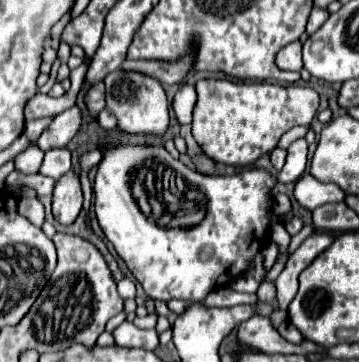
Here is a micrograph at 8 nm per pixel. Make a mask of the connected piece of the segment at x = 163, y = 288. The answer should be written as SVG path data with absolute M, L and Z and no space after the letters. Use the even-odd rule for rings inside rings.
M298 138L287 149L284 168L276 176L256 168L242 170L242 174L234 176L208 176L178 162L166 162L166 158L172 156L162 146L118 148L108 152L98 166L94 182L96 216L106 238L114 244L116 252L124 258L150 298L182 298L198 302L208 292L226 284L226 280L240 276L248 268L252 256L262 250L268 240L266 208L270 204L270 188L276 182L296 182L306 168L306 156L308 144L304 138ZM146 160L164 160L164 164L170 164L174 172L205 195L206 216L200 224L190 228L162 228L138 212L139 206L132 197L130 175L132 170L143 168Z

